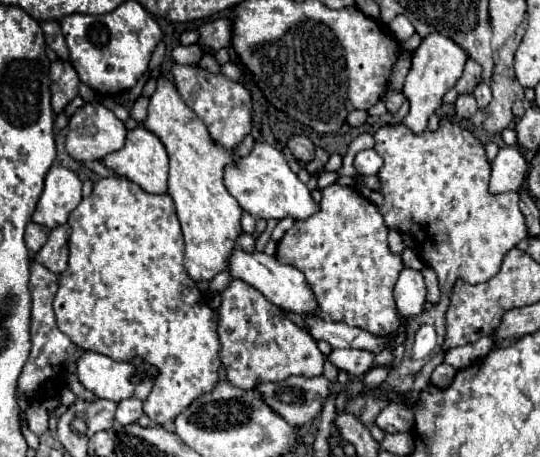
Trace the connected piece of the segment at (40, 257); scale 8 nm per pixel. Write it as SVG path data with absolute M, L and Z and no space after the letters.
M61 225L55 227L47 239L47 243L43 245L43 249L35 255L35 259L45 265L49 271L61 275L67 267L67 259L69 259L69 225Z

